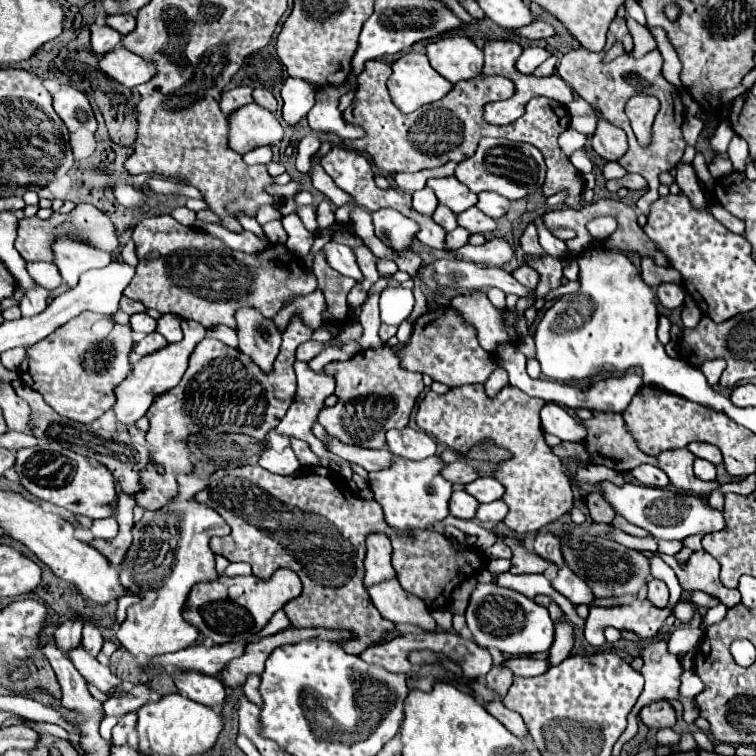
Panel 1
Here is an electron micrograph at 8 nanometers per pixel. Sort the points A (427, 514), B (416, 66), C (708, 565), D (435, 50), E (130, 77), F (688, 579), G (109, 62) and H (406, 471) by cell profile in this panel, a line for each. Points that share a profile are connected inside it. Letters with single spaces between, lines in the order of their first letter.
A H
B
C F
D
E G

